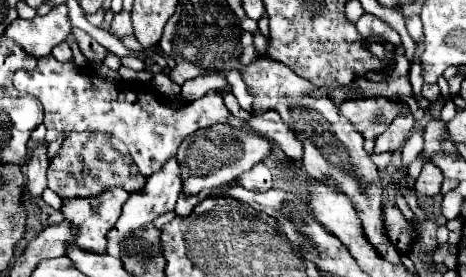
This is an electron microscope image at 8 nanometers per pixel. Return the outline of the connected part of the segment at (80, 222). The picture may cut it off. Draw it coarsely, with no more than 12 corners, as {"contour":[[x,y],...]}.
{"contour":[[109,188],[95,198],[63,200],[75,244],[105,252],[105,236],[131,194]]}

